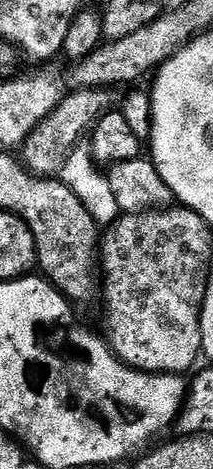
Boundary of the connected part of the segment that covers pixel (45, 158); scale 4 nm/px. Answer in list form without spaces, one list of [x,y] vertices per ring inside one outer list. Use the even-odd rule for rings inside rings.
[[[74,89],[63,102],[27,137],[20,147],[20,155],[30,171],[50,177],[63,170],[71,151],[79,144],[82,134],[89,132],[100,116],[111,106],[107,92],[102,89]]]

